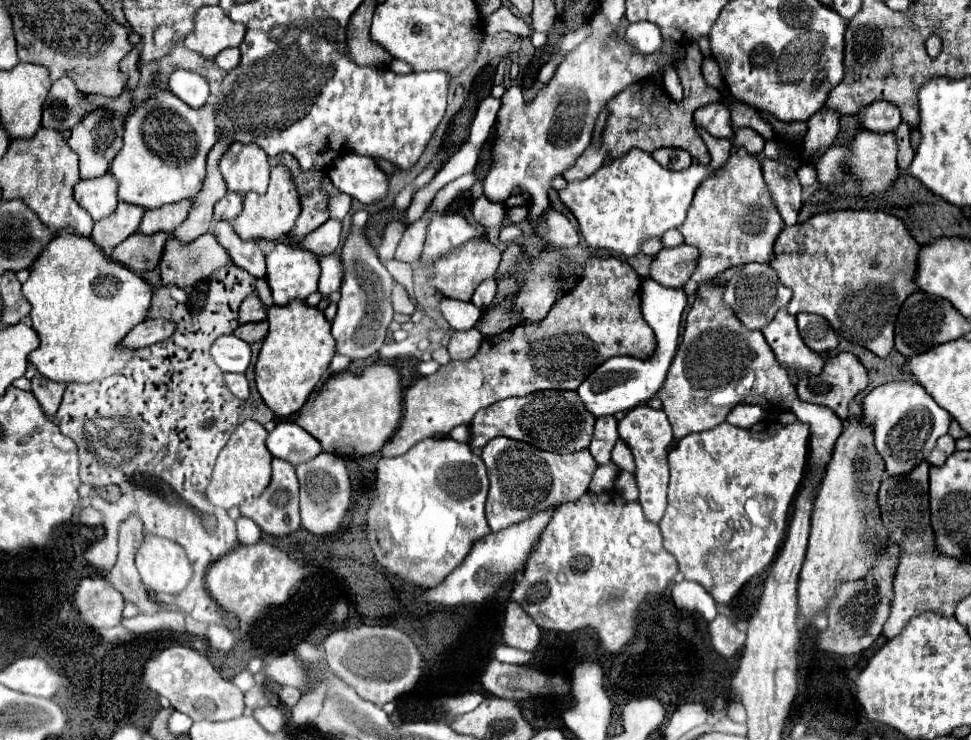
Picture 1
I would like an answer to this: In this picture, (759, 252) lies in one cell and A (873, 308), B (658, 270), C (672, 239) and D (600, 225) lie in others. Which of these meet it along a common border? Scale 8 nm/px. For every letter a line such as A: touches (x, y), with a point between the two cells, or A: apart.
A: touches (774, 243)
B: touches (697, 262)
C: touches (681, 235)
D: touches (699, 186)

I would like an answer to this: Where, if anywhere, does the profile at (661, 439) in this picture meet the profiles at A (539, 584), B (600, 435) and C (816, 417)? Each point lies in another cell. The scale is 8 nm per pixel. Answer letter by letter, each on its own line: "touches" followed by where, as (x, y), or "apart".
A: touches (643, 512)
B: touches (617, 430)
C: touches (669, 423)

